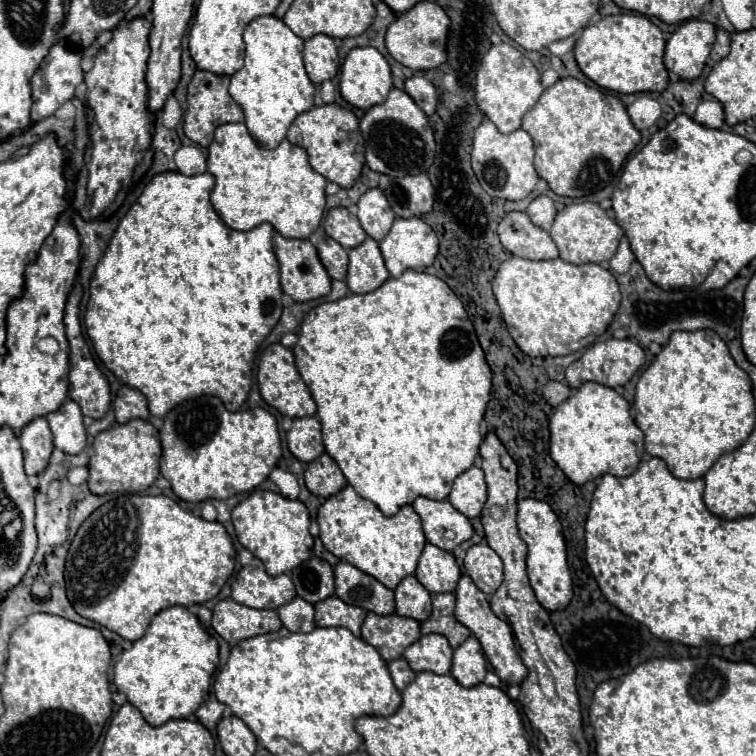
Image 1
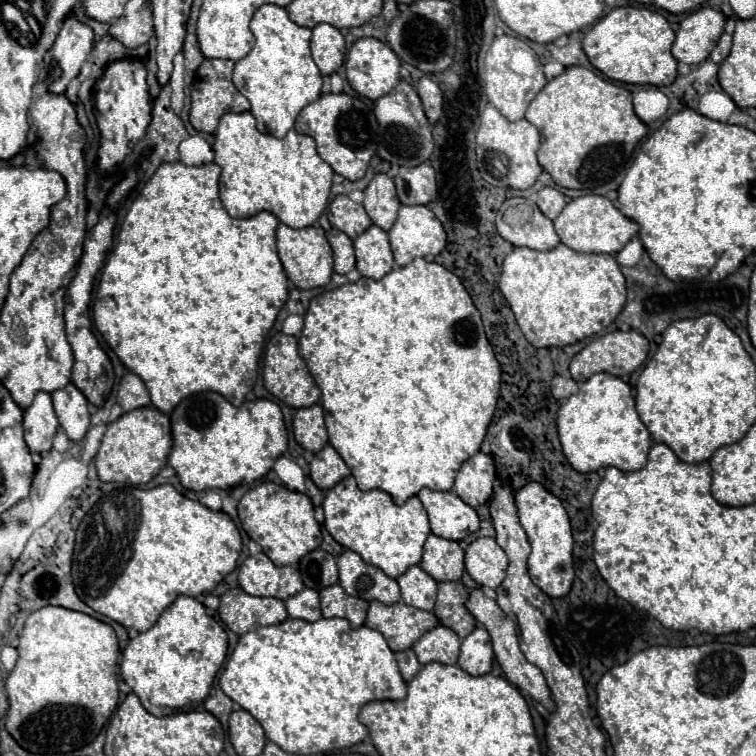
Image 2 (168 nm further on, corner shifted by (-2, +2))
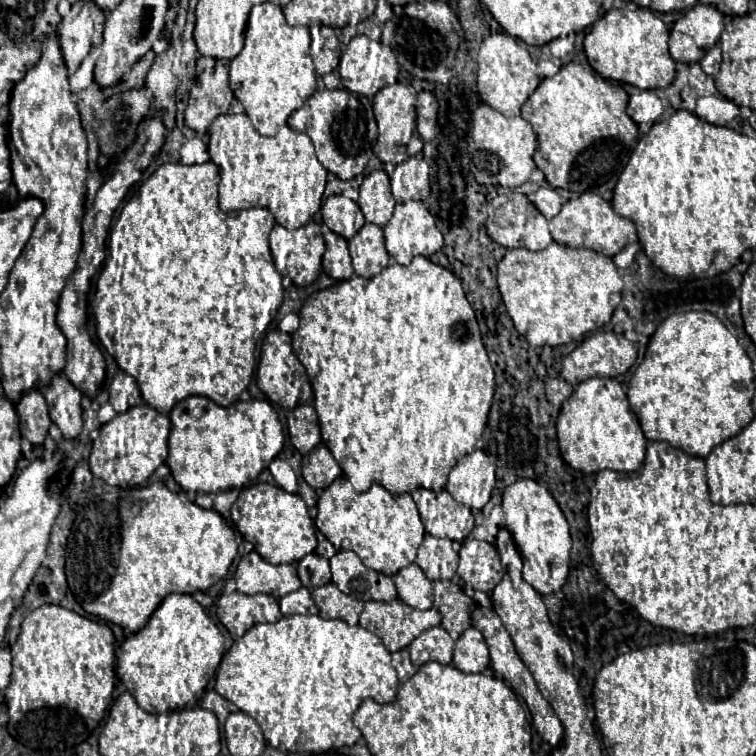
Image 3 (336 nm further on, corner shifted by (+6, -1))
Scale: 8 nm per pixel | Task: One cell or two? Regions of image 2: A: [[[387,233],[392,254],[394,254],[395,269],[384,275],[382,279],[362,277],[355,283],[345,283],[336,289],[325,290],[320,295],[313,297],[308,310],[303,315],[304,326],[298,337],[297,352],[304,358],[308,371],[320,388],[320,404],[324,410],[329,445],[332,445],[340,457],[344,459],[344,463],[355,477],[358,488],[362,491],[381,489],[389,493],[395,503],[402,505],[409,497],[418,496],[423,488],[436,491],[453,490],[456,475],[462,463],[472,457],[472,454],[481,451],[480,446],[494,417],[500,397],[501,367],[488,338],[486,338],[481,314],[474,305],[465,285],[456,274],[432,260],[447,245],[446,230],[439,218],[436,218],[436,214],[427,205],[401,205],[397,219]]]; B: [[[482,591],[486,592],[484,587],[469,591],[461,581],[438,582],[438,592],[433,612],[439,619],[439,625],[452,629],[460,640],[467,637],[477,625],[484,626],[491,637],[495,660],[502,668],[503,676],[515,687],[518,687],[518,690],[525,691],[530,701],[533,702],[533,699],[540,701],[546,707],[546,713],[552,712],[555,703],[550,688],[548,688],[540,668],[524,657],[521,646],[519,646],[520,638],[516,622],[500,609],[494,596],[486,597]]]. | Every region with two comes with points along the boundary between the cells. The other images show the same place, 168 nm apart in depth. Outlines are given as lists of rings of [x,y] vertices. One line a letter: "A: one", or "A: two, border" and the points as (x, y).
A: two, border (431, 259), (417, 256), (405, 265), (398, 265), (396, 267)
B: two, border (470, 591), (465, 607), (478, 624)

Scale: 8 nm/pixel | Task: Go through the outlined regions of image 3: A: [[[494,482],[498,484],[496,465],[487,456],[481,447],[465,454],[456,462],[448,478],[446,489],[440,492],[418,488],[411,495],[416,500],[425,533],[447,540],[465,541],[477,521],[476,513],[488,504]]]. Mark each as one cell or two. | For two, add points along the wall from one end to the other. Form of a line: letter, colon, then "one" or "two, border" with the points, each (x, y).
A: two, border (446, 488), (459, 503), (476, 512)

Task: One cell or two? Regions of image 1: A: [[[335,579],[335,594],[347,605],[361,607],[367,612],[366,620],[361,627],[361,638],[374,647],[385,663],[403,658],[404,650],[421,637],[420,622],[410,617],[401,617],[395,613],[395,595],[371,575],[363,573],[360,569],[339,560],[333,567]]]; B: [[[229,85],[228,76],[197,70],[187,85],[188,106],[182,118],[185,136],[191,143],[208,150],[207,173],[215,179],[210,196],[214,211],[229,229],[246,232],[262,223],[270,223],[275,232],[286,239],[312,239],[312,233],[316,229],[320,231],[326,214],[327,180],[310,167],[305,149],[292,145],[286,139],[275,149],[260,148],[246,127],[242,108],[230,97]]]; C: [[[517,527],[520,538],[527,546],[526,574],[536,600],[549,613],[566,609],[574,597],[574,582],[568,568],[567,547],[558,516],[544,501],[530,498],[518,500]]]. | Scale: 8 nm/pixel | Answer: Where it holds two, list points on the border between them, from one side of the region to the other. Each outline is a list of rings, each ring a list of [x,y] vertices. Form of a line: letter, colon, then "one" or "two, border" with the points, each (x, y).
A: two, border (367, 612), (371, 611), (375, 614), (394, 613)
B: two, border (244, 122), (226, 122), (221, 124), (213, 132), (208, 147)
C: one

